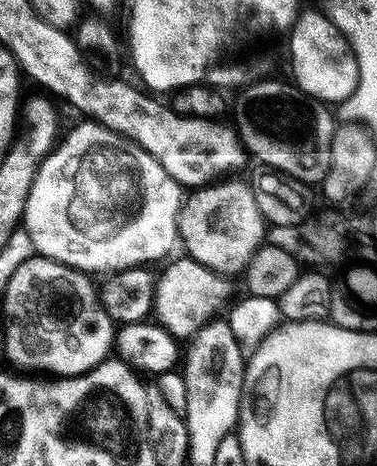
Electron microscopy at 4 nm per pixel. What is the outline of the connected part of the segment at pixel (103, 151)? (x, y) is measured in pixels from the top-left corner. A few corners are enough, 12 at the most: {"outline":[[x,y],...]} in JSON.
{"outline":[[83,122],[34,176],[33,252],[91,275],[179,244],[183,186]]}

